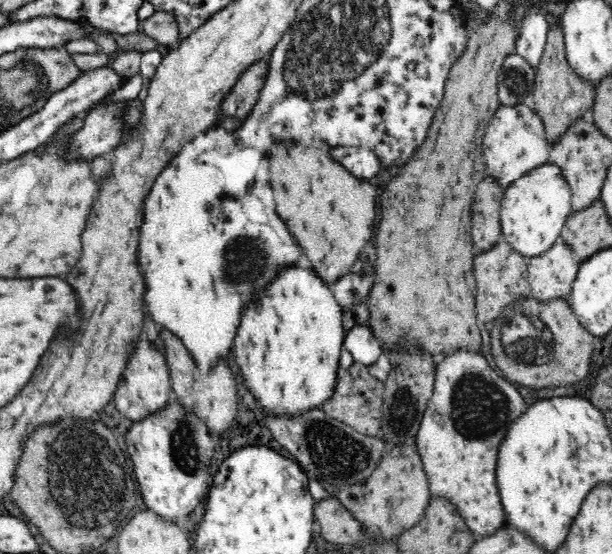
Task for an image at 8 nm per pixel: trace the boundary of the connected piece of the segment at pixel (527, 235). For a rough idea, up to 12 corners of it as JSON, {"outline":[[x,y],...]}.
{"outline":[[562,168],[508,184],[502,238],[524,257],[560,237],[572,211]]}

